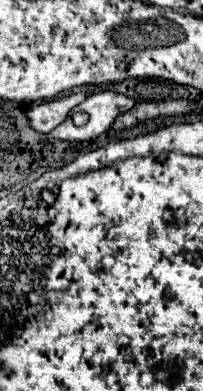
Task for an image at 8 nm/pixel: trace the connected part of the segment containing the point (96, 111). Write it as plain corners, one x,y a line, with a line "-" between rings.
118,92
92,94
92,96
88,96
88,100
84,100
82,104
78,104
74,108
76,112
88,112
90,122
82,128
76,128
72,122
72,116
68,116
68,120
64,124
60,124
60,128
56,128
56,132
50,132
50,136
56,140
68,140
68,142
92,140
92,138
112,130
116,118
124,112
130,112
134,106
136,106
136,100
126,94
118,94

